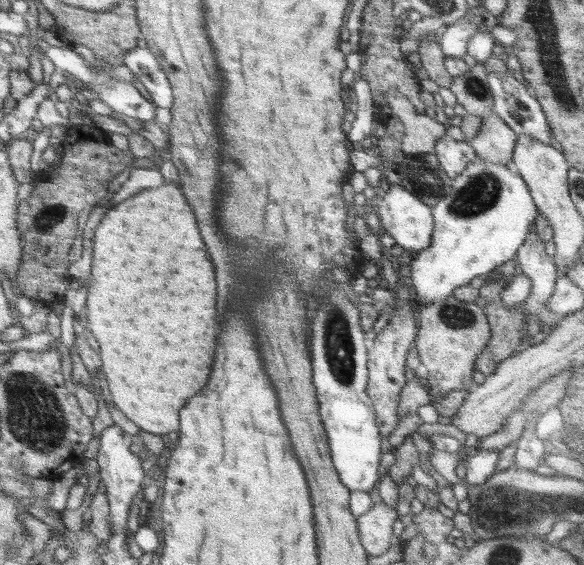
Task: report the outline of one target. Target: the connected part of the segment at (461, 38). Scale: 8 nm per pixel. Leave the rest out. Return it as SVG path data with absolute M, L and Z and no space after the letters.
M466 18L463 21L444 26L439 39L440 47L446 56L467 58L467 47L471 37L479 32L485 19Z

